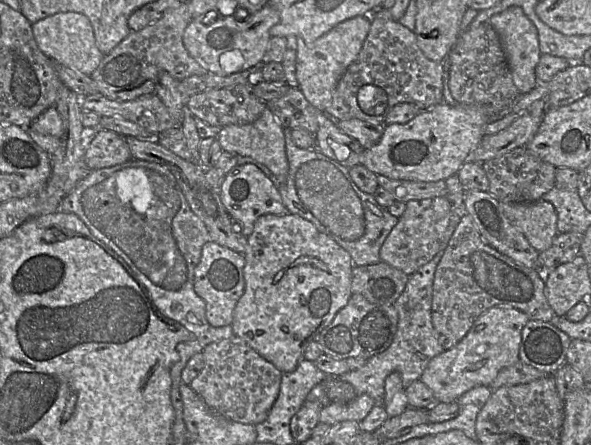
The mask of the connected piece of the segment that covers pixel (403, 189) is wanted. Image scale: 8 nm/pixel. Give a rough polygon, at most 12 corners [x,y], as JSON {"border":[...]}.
{"border":[[377,175],[395,202],[446,197],[445,180],[412,182]]}

